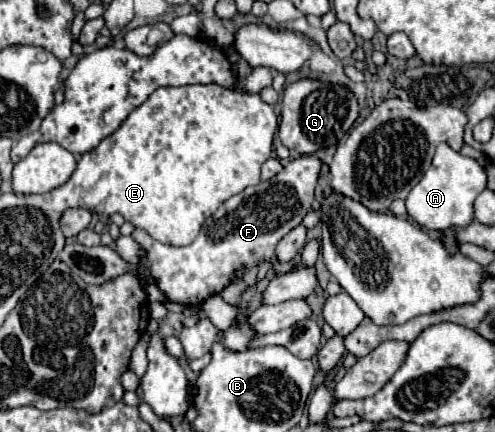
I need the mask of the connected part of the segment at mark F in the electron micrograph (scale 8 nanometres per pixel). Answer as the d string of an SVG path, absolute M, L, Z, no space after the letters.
M302 155L298 159L292 159L270 181L248 187L222 203L220 209L202 225L198 239L188 247L164 245L148 237L148 233L144 233L142 229L134 229L134 241L146 251L148 275L154 277L158 289L166 295L168 301L180 305L200 305L210 295L222 293L222 289L232 283L234 273L240 267L250 269L254 265L262 265L274 255L278 241L302 223L314 199L318 173L318 157Z

